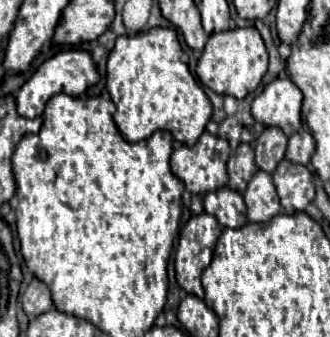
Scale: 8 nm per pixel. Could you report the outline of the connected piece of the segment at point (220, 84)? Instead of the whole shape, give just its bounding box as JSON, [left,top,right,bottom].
[195,27,267,99]

